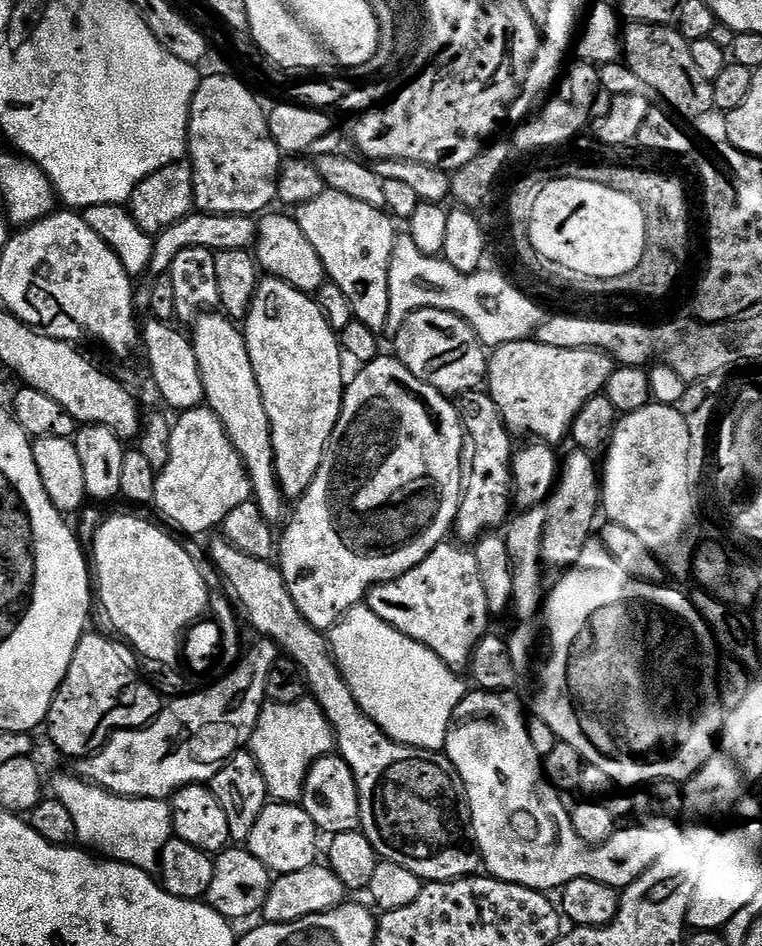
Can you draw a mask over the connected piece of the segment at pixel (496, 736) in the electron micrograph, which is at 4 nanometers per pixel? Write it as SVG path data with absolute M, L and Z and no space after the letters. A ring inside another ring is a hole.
M479 690L473 693L473 696L472 693L465 695L454 710L442 752L443 755L448 755L448 760L452 763L451 771L462 789L463 799L464 796L468 799L466 816L467 819L468 816L472 819L470 840L478 853L479 863L480 860L484 863L483 871L491 879L500 880L503 884L517 884L520 888L529 888L533 894L548 892L551 888L560 890L565 884L581 878L593 880L602 887L623 890L638 878L642 878L642 874L650 870L658 855L655 842L644 834L613 831L603 844L593 847L586 856L580 852L571 852L560 841L561 829L547 813L542 792L539 792L542 772L538 767L538 757L530 746L525 717L520 717L519 710L510 701L503 700L503 695Z

